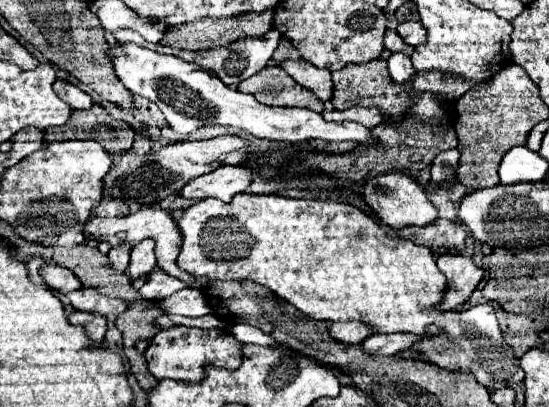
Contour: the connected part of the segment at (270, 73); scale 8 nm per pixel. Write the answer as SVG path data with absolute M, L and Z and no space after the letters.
M267 66L259 74L243 80L237 88L253 94L257 102L267 106L299 106L319 114L323 112L323 102L311 90L291 80L281 66Z

